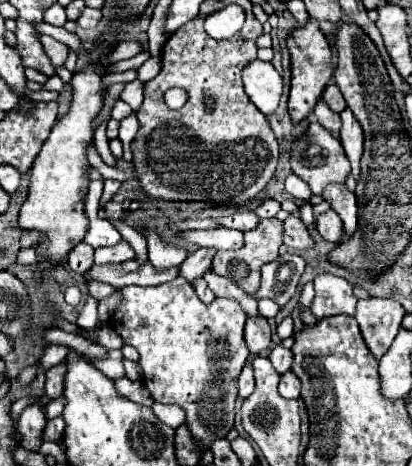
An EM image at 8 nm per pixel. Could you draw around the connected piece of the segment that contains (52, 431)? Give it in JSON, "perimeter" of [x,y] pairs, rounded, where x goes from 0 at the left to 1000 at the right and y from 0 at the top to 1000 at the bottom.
{"perimeter":[[[150,893],[114,903],[104,927],[104,946],[141,948],[153,938],[158,914]]]}

